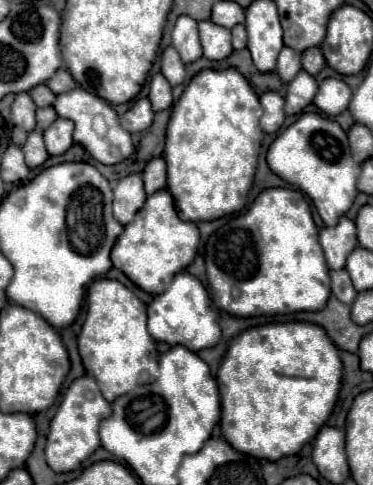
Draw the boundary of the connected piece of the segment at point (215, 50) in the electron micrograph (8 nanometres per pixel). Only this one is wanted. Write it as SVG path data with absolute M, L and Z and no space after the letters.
M212 20L198 22L198 30L200 30L200 44L208 60L224 60L232 52L230 30L216 26Z

